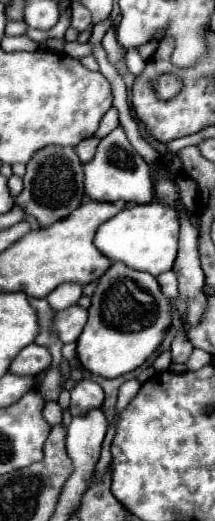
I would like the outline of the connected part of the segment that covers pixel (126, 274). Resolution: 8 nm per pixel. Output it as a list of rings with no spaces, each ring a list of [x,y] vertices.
[[[114,262],[110,270],[98,280],[88,310],[88,322],[76,342],[80,366],[90,374],[116,378],[132,372],[158,348],[164,332],[170,326],[170,302],[160,292],[154,276],[132,270],[122,262]]]

